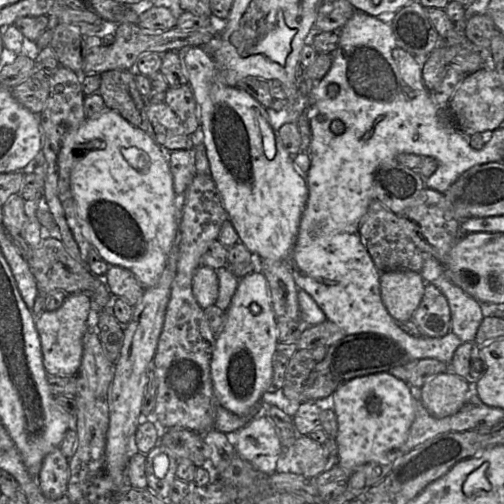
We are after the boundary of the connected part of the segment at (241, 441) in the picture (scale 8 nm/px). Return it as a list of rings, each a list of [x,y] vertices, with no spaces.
[[[267,416],[254,419],[237,431],[236,452],[260,472],[276,472],[283,447]]]

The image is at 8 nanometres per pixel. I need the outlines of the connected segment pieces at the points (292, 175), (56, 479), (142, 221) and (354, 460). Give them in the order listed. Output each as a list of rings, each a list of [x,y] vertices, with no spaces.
[[[193,46],[178,53],[199,107],[201,142],[206,150],[211,177],[239,241],[252,253],[254,271],[261,272],[261,260],[284,261],[296,243],[308,199],[306,179],[297,171],[293,156],[285,150],[278,132],[271,126],[266,108],[239,86],[225,84],[219,76],[216,62],[205,48]]]
[[[57,447],[43,459],[38,484],[45,497],[55,500],[66,494],[68,481],[69,462]]]
[[[105,109],[99,115],[85,118],[75,136],[75,162],[70,173],[70,187],[76,206],[77,217],[82,231],[92,247],[110,266],[119,266],[130,270],[145,288],[155,286],[165,269],[168,256],[173,244],[178,244],[179,221],[181,214],[181,198],[177,196],[173,187],[173,177],[168,162],[168,153],[142,129],[132,125],[118,112]]]
[[[389,372],[351,379],[332,394],[332,408],[338,422],[338,465],[345,470],[369,463],[387,461],[389,453],[406,441],[415,418],[410,385]]]

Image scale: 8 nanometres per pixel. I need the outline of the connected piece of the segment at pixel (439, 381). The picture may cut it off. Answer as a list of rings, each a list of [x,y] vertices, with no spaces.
[[[449,370],[444,373],[437,374],[428,379],[421,389],[421,401],[428,412],[436,418],[445,418],[457,413],[466,403],[475,385],[470,385],[463,378],[456,375],[453,371]]]

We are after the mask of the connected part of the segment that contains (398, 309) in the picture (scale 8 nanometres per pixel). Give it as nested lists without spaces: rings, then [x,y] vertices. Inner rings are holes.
[[[396,270],[381,273],[380,294],[389,315],[396,322],[411,320],[424,293],[425,281],[419,272]]]

